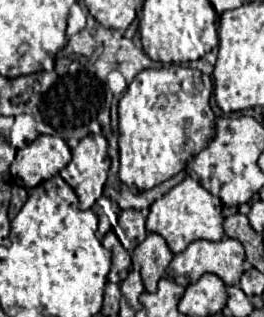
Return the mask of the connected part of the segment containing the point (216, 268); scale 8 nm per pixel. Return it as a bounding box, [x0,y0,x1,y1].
[165,236,245,286]

